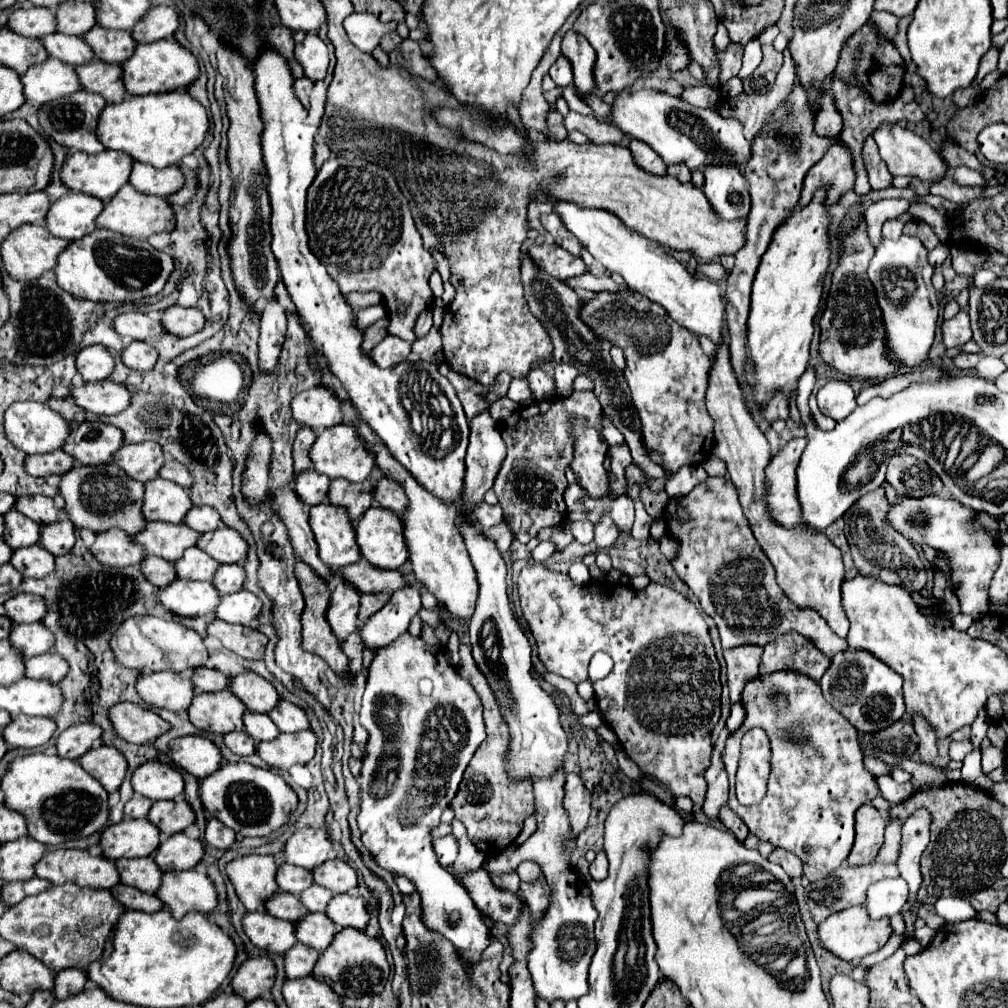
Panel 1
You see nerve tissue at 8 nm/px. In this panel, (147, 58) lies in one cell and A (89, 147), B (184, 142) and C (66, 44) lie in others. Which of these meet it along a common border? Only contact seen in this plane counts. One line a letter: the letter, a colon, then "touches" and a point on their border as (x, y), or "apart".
A: apart
B: touches (156, 93)
C: apart

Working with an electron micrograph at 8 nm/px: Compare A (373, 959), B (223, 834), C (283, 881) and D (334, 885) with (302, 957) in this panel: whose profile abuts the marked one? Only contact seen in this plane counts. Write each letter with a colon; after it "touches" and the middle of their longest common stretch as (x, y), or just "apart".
A: touches (315, 963)
B: apart
C: apart
D: apart

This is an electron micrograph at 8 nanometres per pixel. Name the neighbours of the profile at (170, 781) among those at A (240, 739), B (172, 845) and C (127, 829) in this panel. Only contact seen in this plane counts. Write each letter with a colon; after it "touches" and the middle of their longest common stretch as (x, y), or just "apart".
A: apart
B: apart
C: apart

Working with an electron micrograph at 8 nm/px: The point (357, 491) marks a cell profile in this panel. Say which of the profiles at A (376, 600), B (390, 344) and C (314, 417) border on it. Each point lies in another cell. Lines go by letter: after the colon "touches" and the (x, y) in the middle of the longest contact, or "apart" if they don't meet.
A: apart
B: apart
C: apart

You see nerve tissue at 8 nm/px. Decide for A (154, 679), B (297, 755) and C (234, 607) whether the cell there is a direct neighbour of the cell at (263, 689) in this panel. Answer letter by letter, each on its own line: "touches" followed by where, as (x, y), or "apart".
A: apart
B: apart
C: apart

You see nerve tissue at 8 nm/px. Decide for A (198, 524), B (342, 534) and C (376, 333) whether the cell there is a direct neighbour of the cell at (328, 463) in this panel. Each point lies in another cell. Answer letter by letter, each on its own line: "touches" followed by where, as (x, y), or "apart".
A: apart
B: apart
C: apart

